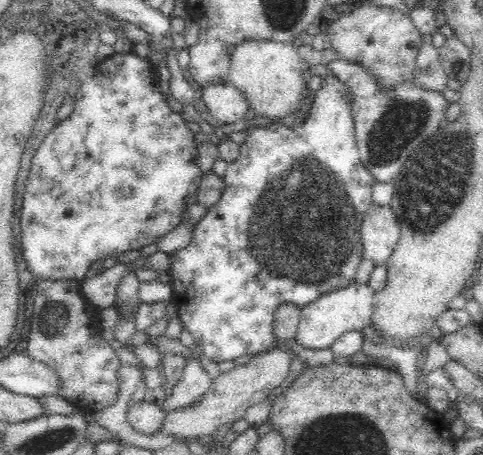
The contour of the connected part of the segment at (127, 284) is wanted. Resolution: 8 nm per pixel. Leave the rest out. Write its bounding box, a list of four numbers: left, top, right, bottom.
[112,271,143,321]

